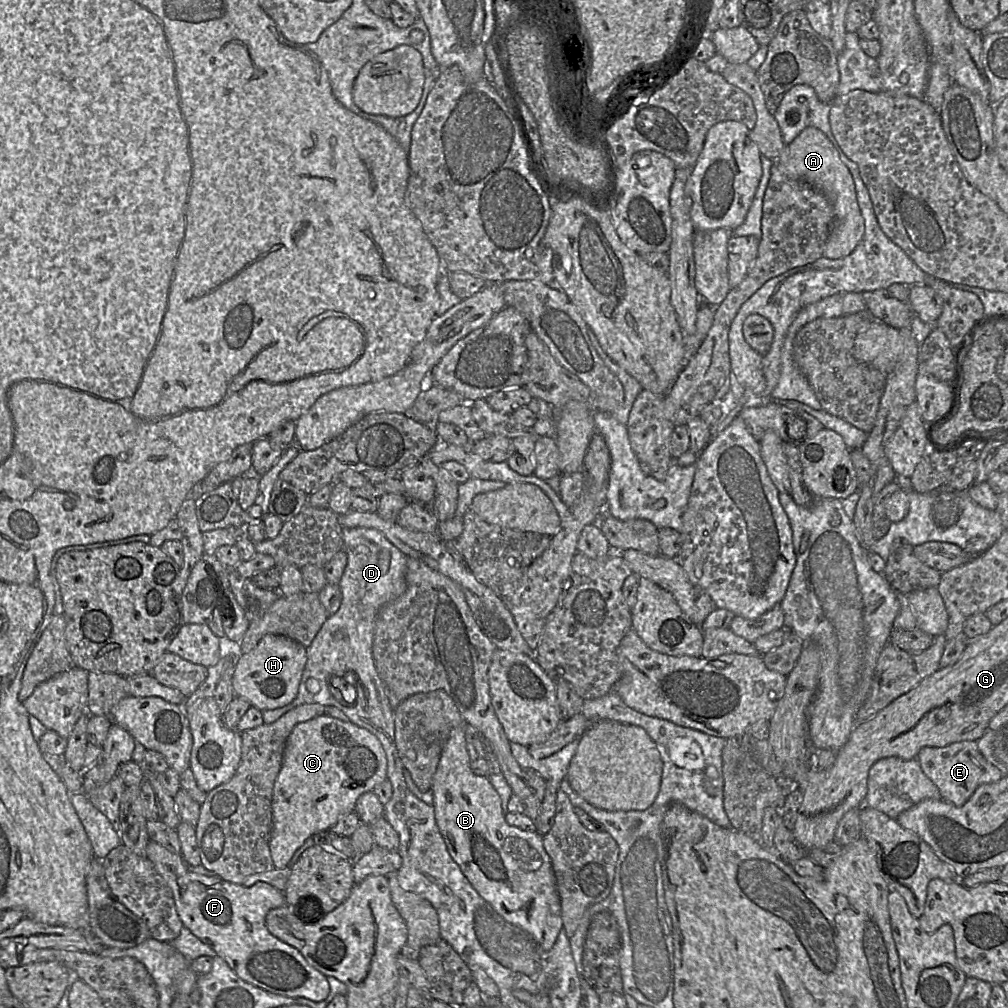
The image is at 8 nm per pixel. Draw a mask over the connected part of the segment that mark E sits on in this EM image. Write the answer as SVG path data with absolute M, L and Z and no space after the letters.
M961 741L944 747L924 747L916 756L923 772L938 787L943 800L955 806L964 805L975 790L984 784L999 781L1003 772L979 751L977 741Z

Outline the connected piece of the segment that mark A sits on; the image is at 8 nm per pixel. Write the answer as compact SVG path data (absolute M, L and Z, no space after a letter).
M808 127L791 143L785 145L779 158L775 161L775 164L788 177L813 186L831 201L835 220L825 244L823 256L838 259L851 254L864 236L864 218L857 202L853 177L827 136L817 128Z

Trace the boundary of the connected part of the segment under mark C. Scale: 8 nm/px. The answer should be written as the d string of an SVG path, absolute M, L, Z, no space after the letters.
M320 715L295 725L284 749L283 762L272 796L272 828L269 849L275 868L290 867L290 861L304 841L318 831L329 830L337 820L354 810L357 798L386 778L387 759L379 739L351 721Z

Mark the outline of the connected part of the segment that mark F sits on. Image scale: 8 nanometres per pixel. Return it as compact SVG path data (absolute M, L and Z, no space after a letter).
M151 840L146 845L145 856L171 888L176 910L184 927L209 945L240 979L268 992L288 997L304 997L318 1002L329 996L330 985L327 976L312 967L296 948L272 935L267 928L268 912L286 903L283 891L265 882L244 887L226 882L218 876L209 877L191 872L181 855L174 854Z

